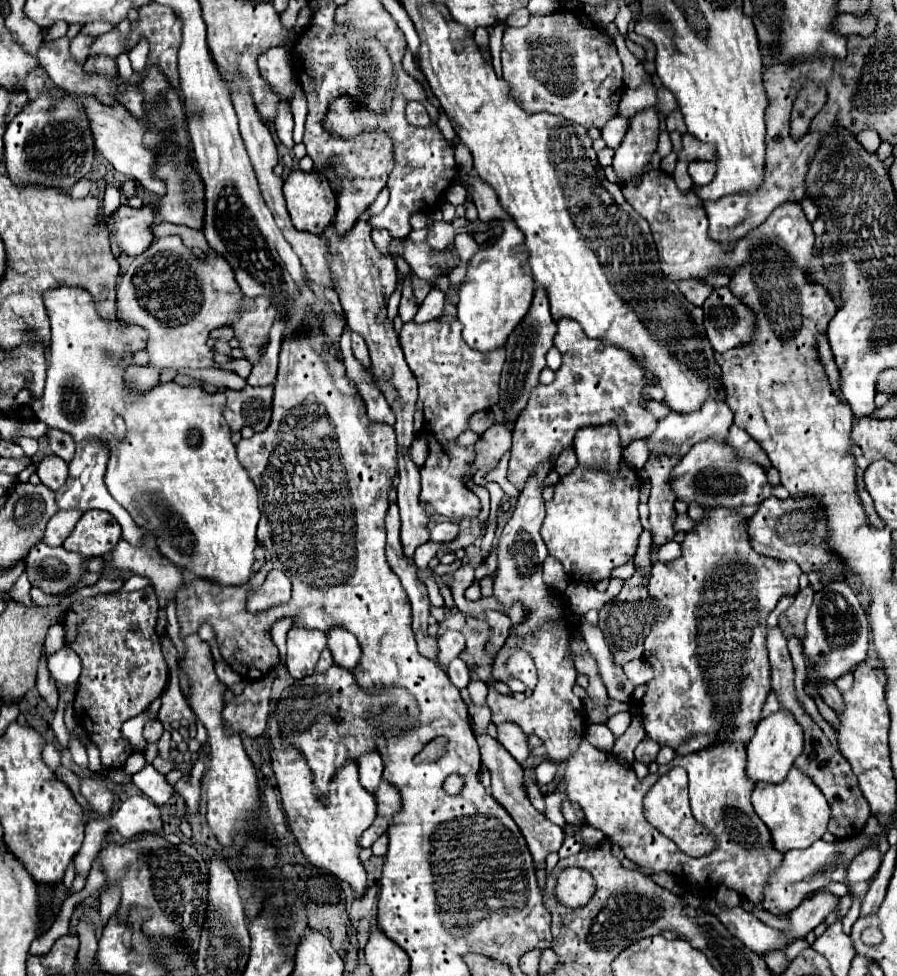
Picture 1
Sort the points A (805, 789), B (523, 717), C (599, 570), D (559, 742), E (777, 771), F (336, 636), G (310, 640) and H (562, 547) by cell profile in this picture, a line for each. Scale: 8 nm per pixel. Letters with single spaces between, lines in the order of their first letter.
A
B D
C H
E
F
G

